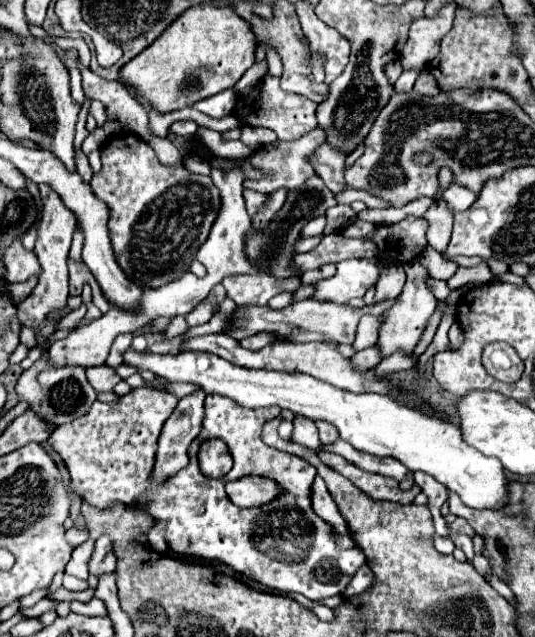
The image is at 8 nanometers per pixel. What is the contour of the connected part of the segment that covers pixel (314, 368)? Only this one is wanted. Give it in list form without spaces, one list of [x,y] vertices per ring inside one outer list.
[[[219,333],[219,335],[203,335],[203,337],[189,337],[183,341],[181,351],[207,351],[213,355],[219,355],[225,361],[231,361],[233,365],[239,367],[265,367],[265,369],[275,369],[275,371],[301,371],[307,375],[313,375],[321,381],[333,383],[335,387],[347,389],[347,391],[373,391],[373,393],[385,393],[385,395],[393,395],[391,385],[385,379],[373,379],[371,371],[365,373],[357,373],[351,369],[349,361],[345,357],[341,357],[337,353],[337,347],[333,343],[271,343],[267,347],[263,347],[261,351],[249,351],[239,347],[239,341],[235,341],[233,337]]]

